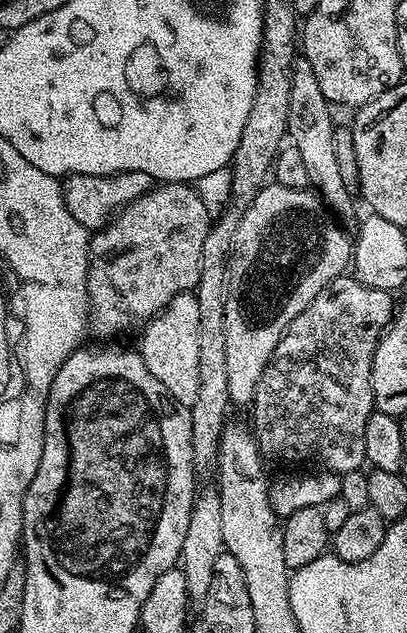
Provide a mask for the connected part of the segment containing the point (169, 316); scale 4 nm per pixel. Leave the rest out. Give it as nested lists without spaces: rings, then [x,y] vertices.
[[[184,291],[176,295],[155,318],[145,324],[140,335],[139,350],[147,369],[151,369],[151,377],[167,389],[176,403],[193,407],[199,394],[199,301],[196,294]]]

